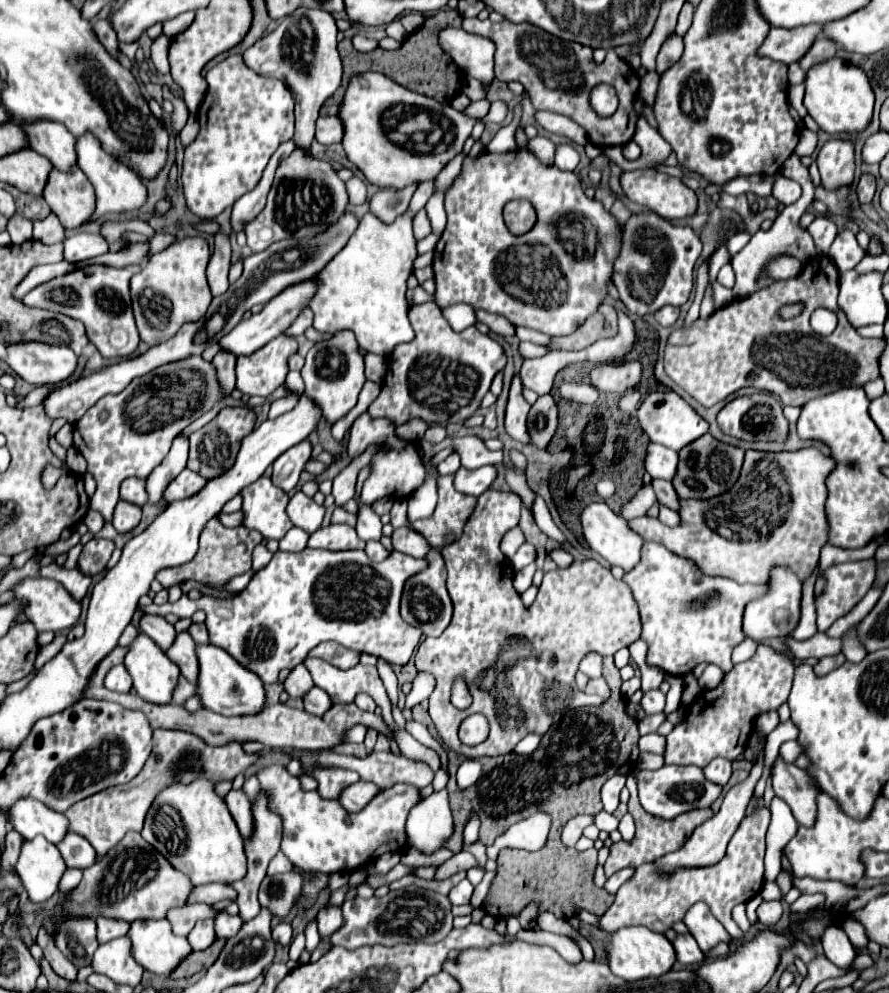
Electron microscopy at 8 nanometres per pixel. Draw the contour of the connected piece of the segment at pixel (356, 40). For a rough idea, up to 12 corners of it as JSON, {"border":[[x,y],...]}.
{"border":[[361,35],[353,37],[353,47],[357,51],[373,51],[377,47],[375,39]]}

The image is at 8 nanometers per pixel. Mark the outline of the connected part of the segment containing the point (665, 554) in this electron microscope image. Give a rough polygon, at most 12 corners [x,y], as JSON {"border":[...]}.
{"border":[[645,543],[623,581],[647,663],[729,671],[767,585],[703,575]]}

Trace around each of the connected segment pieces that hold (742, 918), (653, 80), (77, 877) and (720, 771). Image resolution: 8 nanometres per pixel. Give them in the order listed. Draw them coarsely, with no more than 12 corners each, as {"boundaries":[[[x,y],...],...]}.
{"boundaries":[[[745,905],[733,909],[733,919],[745,933],[751,923],[745,915]],[[659,75],[641,77],[639,97],[647,105],[655,101]],[[68,868],[59,883],[59,892],[74,889],[82,870]],[[713,759],[705,777],[725,785],[731,779],[731,761]]]}

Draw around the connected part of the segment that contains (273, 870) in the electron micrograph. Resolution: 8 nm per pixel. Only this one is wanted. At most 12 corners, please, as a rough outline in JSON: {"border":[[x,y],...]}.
{"border":[[279,851],[267,869],[267,875],[291,871],[293,865]]}

